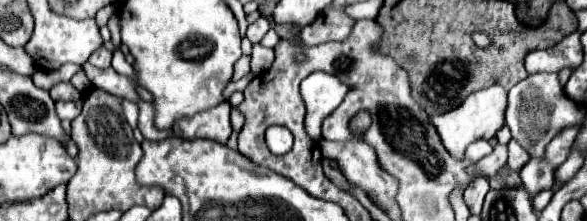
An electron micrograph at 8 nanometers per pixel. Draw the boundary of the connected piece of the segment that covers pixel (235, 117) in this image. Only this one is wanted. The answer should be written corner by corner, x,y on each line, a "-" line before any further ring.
224,101
222,105
218,105
210,111
180,119
178,123
174,123
172,131
174,131
174,135
184,137
184,139
198,139
200,137
200,139
214,139
218,143
226,143
232,133
232,128
240,132
243,125
243,115
228,101

